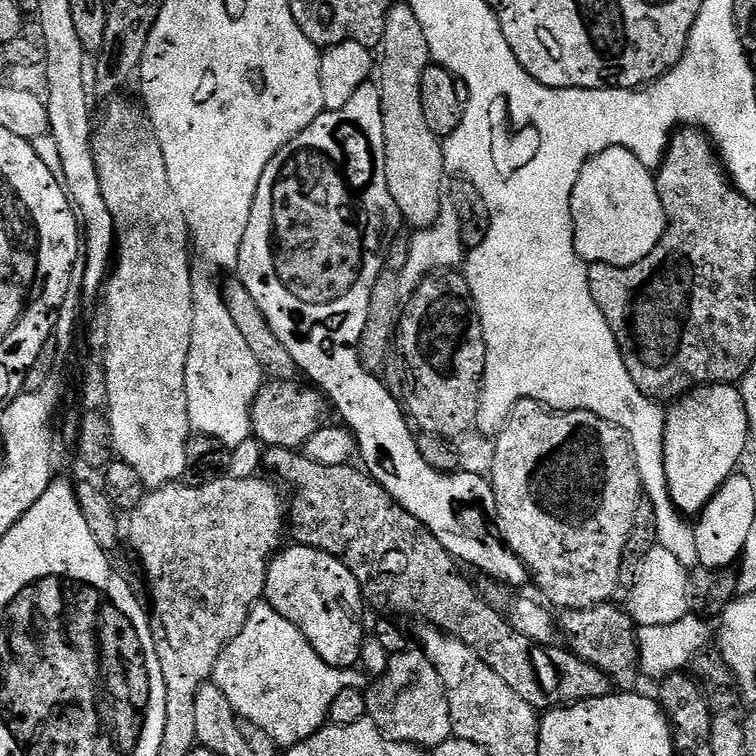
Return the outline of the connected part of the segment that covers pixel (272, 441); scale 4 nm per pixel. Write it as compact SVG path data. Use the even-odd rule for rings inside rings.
M299 379L272 380L265 383L260 393L256 395L256 401L252 403L252 435L264 446L270 448L295 448L303 449L311 436L323 428L330 413L330 404L323 392L311 383L299 384Z

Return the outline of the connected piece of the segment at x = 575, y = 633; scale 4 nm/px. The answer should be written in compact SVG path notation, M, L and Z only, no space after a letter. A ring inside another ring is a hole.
M616 602L596 604L592 608L569 608L558 616L558 628L568 641L567 647L578 658L598 666L620 690L632 690L637 687L636 676L640 670L640 642L638 625L635 620Z

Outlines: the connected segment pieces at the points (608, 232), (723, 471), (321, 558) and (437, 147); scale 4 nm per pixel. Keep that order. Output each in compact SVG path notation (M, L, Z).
M607 148L602 150L602 154L591 156L582 166L578 182L574 182L572 225L576 253L589 265L634 266L634 262L642 262L642 258L646 258L646 254L658 246L664 228L668 225L662 198L658 198L653 169L647 168L631 148Z
M706 384L703 388L693 388L691 392L679 397L667 409L664 418L666 480L670 498L677 510L688 518L699 517L705 506L717 494L719 487L737 471L736 463L743 458L748 443L748 415L736 384Z
M285 547L268 561L264 600L303 634L327 664L355 669L364 648L366 601L360 584L337 556L317 548L291 547Z
M407 2L393 3L386 18L386 30L378 49L378 83L382 98L382 130L386 142L386 186L390 186L390 198L394 198L394 206L398 206L400 219L405 225L413 224L413 229L428 228L436 221L440 213L442 193L446 188L444 176L444 145L441 137L430 130L426 122L426 113L422 110L422 74L426 74L430 63L426 33L422 30L422 22L418 22L418 14Z

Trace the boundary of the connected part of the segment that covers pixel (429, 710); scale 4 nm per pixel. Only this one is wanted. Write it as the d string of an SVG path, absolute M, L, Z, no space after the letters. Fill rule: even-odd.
M409 650L389 655L387 660L384 673L364 692L368 707L367 719L374 721L378 730L392 740L400 744L415 744L421 750L433 750L451 740L453 735L448 691L442 686L442 678L438 678L438 670L434 670L430 658L426 658L426 654L419 650Z

